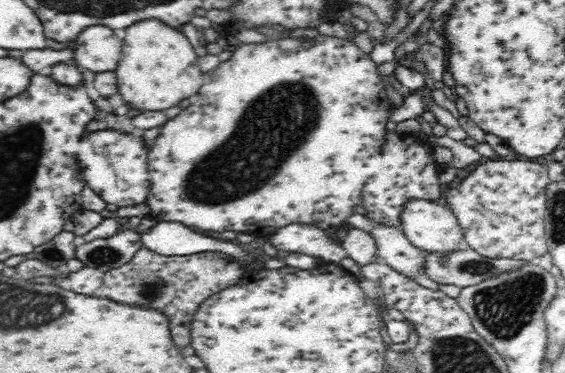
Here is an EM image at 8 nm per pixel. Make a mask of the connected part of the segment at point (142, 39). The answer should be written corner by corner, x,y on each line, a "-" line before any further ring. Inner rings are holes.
159,18
142,19
125,29
125,37
122,39
121,59
114,69
116,84
125,103
133,108
141,107
142,111
164,110
173,107
181,99
194,96
203,85
203,72
197,65
199,56
189,39
180,28
167,25

